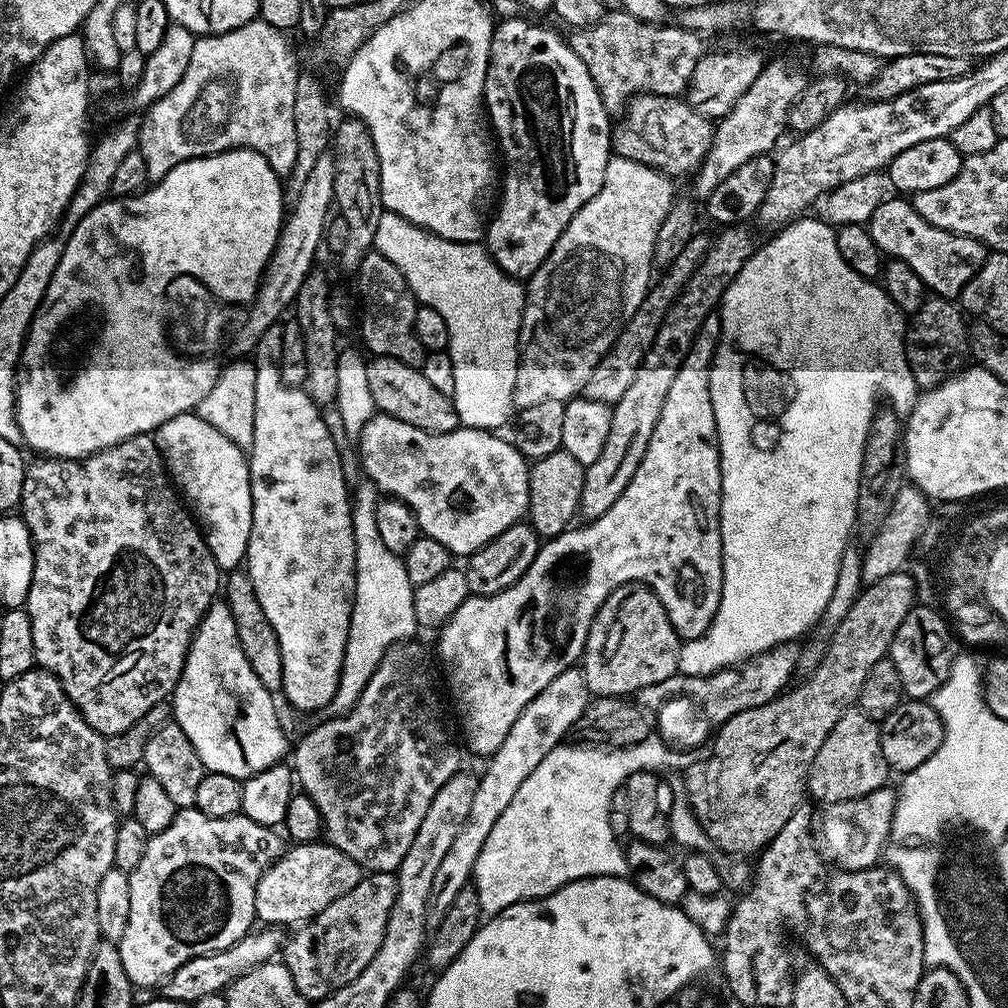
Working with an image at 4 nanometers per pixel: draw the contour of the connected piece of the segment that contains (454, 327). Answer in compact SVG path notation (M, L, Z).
M385 211L378 218L378 234L374 245L406 278L410 290L423 307L438 310L450 326L448 348L454 362L454 386L456 387L456 409L461 425L465 428L500 430L509 423L514 412L512 395L514 382L520 365L520 320L524 316L526 288L519 279L510 277L496 265L496 259L483 243L459 244L433 232L427 232L416 224L411 224L398 214Z

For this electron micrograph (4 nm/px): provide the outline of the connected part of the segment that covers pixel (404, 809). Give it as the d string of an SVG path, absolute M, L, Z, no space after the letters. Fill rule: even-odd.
M414 643L393 644L382 657L373 676L366 682L365 688L360 691L358 702L354 702L354 706L348 712L329 715L329 720L314 725L297 744L295 741L290 752L290 764L299 787L312 799L314 806L318 806L318 814L324 823L323 839L350 858L354 858L354 862L368 872L395 872L400 867L402 858L406 858L406 850L410 850L410 842L414 842L414 834L418 834L418 826L422 826L422 818L426 818L426 810L430 810L430 802L434 802L434 794L438 794L438 790L442 790L442 786L446 786L452 775L462 768L460 748L452 737L452 728L448 725L447 718L444 717L444 704L432 685L432 664L428 661L428 652L422 645Z

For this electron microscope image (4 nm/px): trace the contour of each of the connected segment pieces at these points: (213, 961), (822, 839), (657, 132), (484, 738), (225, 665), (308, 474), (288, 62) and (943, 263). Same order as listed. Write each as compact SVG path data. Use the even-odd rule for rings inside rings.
M264 926L259 930L249 932L226 950L190 958L190 962L182 962L182 966L178 966L178 970L174 970L174 974L170 974L170 978L160 985L159 995L163 999L177 1000L190 1006L206 994L224 992L228 985L242 974L246 974L250 968L256 968L260 964L269 963L273 958L279 957L286 939L285 929L280 926Z
M885 786L862 798L827 805L821 818L818 818L814 834L820 854L829 863L849 872L875 867L887 847L897 795L893 787Z
M642 92L628 101L622 115L612 125L612 151L616 156L626 158L630 162L638 162L642 166L650 166L663 172L669 178L695 173L712 145L713 121L707 116L698 114L688 105L687 99L674 96L655 96Z
M713 314L706 318L706 322L702 322L702 330L696 336L695 342L692 343L690 354L686 354L686 362L682 362L682 370L678 370L678 374L674 374L674 382L670 386L670 391L666 393L662 414L658 418L658 422L654 426L654 434L650 438L650 446L646 446L646 454L642 458L638 470L634 470L634 478L630 478L630 486L626 486L626 490L622 490L622 498L618 498L618 502L614 502L614 506L610 506L610 510L606 510L606 514L602 514L597 520L581 523L581 528L569 527L568 531L562 535L545 539L541 543L534 562L530 562L530 570L526 570L526 574L522 574L522 578L518 578L518 582L514 582L514 586L493 596L469 595L468 600L462 602L462 606L458 606L458 610L454 610L454 614L445 622L443 628L439 629L440 660L448 667L448 684L452 687L453 694L460 699L460 712L464 715L465 724L464 736L468 739L469 746L478 755L484 756L483 758L491 757L492 753L498 750L498 746L502 746L502 742L506 742L506 734L510 734L510 726L514 726L514 722L518 722L518 714L522 714L522 710L526 710L526 706L533 698L542 690L546 690L546 686L550 686L550 682L554 682L554 678L558 678L558 674L573 667L583 657L586 638L592 625L594 605L601 604L609 594L618 590L618 586L634 583L646 585L662 602L662 606L670 618L670 626L674 626L681 641L696 640L699 636L704 636L710 622L714 622L714 614L718 610L722 598L722 582L724 581L724 559L722 558L722 538L720 537L720 491L722 490L720 443L716 437L714 406L710 402L710 370L719 344L720 317Z
M213 602L192 635L180 681L170 697L174 722L186 730L207 771L230 774L243 782L289 755L290 740L288 744L272 700L273 693L258 682L242 654L230 606Z
M277 322L270 326L254 349L254 363L257 370L257 402L254 403L254 444L248 456L248 473L252 483L252 525L250 526L250 542L246 557L246 571L254 582L254 594L258 594L258 602L262 606L262 614L274 626L274 634L278 634L278 646L282 650L282 696L285 696L300 712L316 712L319 708L327 709L331 705L334 694L338 690L339 676L343 670L343 654L346 650L347 634L350 630L352 600L355 594L355 562L354 534L352 533L352 502L350 486L342 478L342 462L338 462L338 450L334 450L334 438L330 438L328 421L321 409L315 404L303 387L292 388L282 382L282 374L277 361L282 354L282 334L284 324Z
M257 18L250 21L249 24L243 24L234 30L230 30L226 34L202 36L197 39L194 54L190 54L190 66L186 66L186 74L182 74L182 82L178 82L178 86L174 86L174 90L170 90L170 94L166 94L152 104L147 105L148 117L145 115L141 119L138 150L142 154L142 158L146 158L149 181L159 182L167 178L172 172L179 169L182 162L187 160L213 156L219 152L229 152L235 148L249 148L258 154L262 154L266 158L266 162L270 162L270 166L276 172L276 175L281 178L286 178L291 174L294 157L298 154L298 134L294 134L294 86L296 85L298 67L296 68L296 56L292 53L292 48L288 45L288 40L284 36L287 35L281 29L270 26L266 21Z
M886 198L880 203L866 225L881 253L885 257L906 262L906 266L910 266L910 270L922 278L929 293L949 298L959 297L961 290L978 274L988 259L989 249L969 236L930 226L930 222L926 222L926 218L922 218L922 214L918 214L918 210L914 210L907 199L896 199L900 200Z

